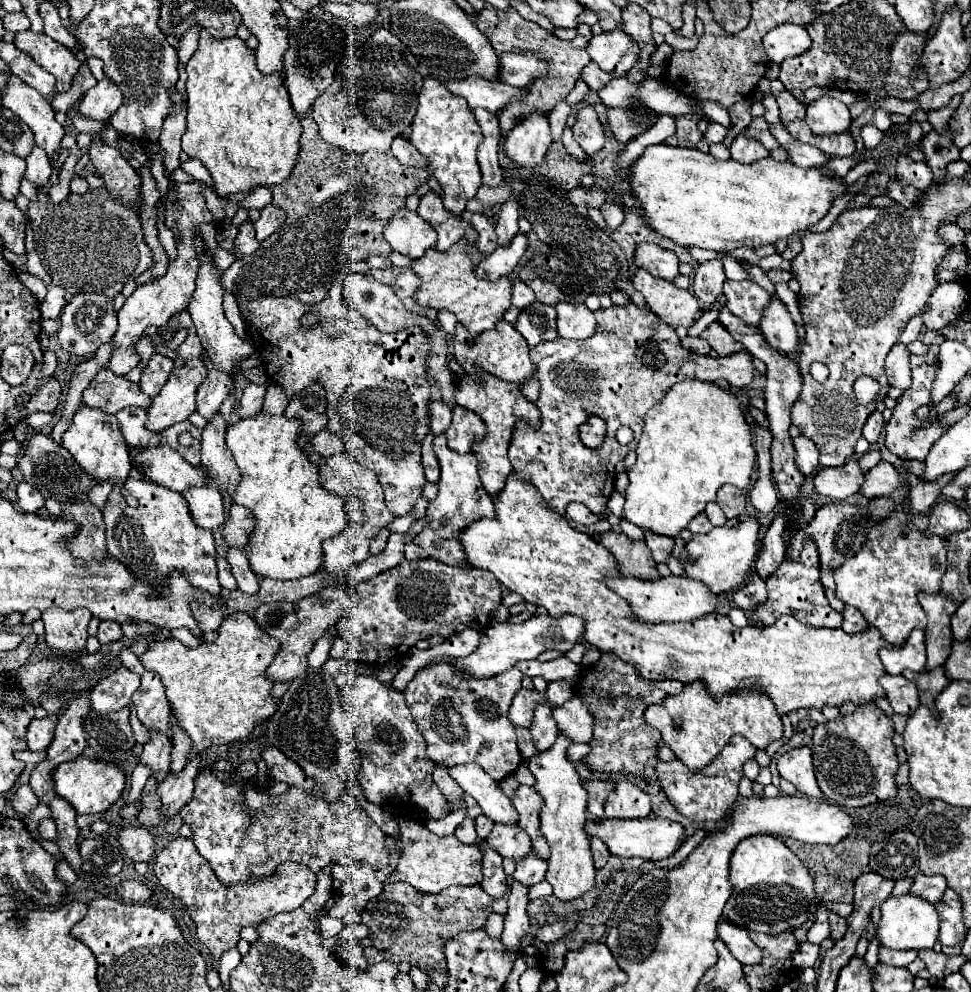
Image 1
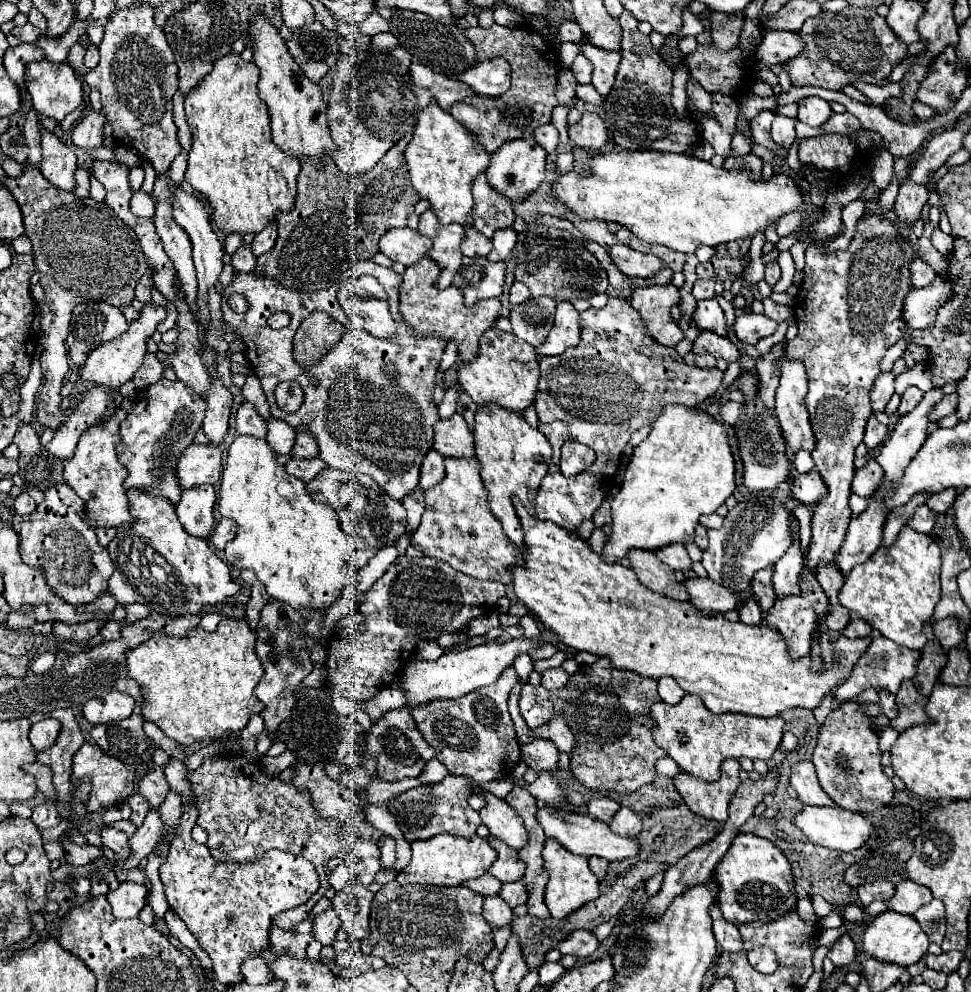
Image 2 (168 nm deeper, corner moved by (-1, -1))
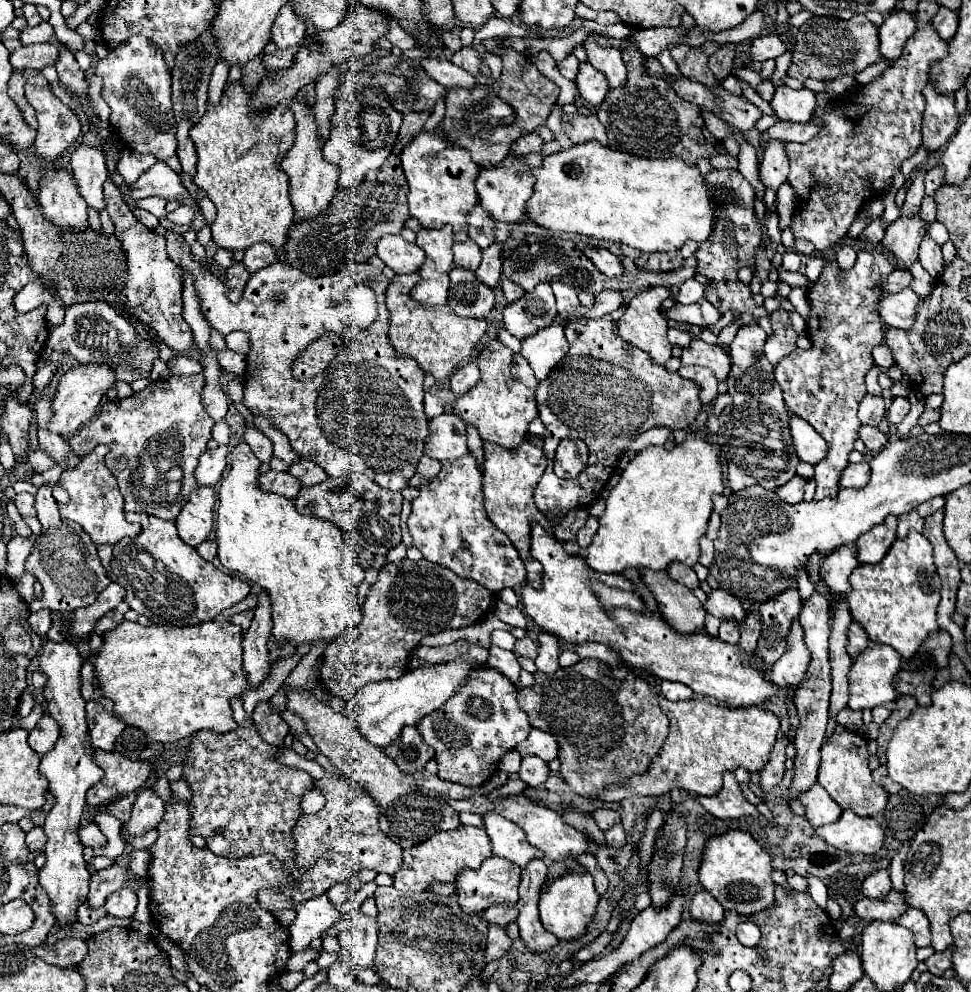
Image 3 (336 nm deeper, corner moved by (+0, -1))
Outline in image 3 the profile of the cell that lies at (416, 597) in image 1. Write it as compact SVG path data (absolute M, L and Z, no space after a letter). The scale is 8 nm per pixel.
M403 559L399 563L387 563L381 567L377 583L367 593L363 621L345 635L339 635L325 649L321 679L331 695L343 701L351 699L351 695L367 683L397 679L407 669L407 655L423 637L477 623L491 611L495 601L497 595L487 587L437 567L431 561Z

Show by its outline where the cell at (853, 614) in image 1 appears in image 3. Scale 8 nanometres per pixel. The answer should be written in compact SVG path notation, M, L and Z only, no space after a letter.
M853 621L853 623L849 625L849 643L847 643L849 655L855 659L867 645L869 645L867 633L863 631L863 627L861 627L857 621Z

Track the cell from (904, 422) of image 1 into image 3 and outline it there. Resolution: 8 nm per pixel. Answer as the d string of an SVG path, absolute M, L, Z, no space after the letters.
M895 397L893 399L893 403L889 405L889 409L887 409L887 419L889 419L889 423L901 423L901 419L909 413L909 407L911 407L911 403L909 403L909 399L907 397Z

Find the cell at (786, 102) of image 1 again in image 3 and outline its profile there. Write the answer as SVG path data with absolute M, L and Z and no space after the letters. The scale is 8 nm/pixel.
M771 139L767 143L763 159L759 163L759 175L761 175L761 181L767 187L775 189L775 191L787 179L787 175L789 175L789 157L787 157L783 141Z

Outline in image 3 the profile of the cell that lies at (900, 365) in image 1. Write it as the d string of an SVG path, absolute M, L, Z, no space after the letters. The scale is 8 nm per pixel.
M865 395L859 405L859 419L863 425L879 425L885 415L885 401L881 395Z

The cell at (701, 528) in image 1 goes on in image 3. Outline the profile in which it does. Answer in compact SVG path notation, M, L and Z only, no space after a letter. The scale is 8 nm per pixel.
M701 537L699 539L699 545L701 545L701 557L699 557L699 563L709 567L711 561L713 561L713 541L707 539L707 537Z

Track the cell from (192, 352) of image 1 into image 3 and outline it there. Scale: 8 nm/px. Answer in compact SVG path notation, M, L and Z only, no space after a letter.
M201 373L155 381L145 387L145 391L133 393L127 399L105 403L101 413L69 439L75 455L87 455L99 443L109 445L105 463L117 477L125 499L125 511L175 519L183 509L183 503L187 503L189 493L199 487L193 471L215 425L215 421L203 411L201 387Z

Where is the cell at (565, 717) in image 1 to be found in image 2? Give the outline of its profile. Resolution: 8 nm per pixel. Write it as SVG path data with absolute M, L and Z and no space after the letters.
M562 717L552 719L550 723L532 729L530 735L532 735L534 739L540 737L540 739L552 741L560 753L570 753L572 747L574 747L574 743L576 743L576 741L574 741L574 735L572 735L572 731L570 731L570 727L566 725L566 721L564 721Z

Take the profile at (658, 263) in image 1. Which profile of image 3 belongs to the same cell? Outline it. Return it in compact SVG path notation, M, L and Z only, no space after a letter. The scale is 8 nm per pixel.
M583 249L583 253L595 263L599 271L603 271L607 277L621 277L625 275L625 267L619 261L619 257L607 249Z

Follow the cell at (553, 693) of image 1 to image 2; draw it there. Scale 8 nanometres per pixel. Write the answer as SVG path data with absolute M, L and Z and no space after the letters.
M556 667L556 669L548 669L542 673L542 687L550 689L550 691L558 691L566 685L568 681L568 673L562 669L562 667Z

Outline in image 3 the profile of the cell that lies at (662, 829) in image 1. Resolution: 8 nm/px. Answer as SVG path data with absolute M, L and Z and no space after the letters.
M485 795L483 797L471 797L471 799L461 799L461 801L451 801L451 807L461 813L461 811L469 811L469 813L477 813L477 815L485 815L487 811L495 811L499 815L503 815L505 819L517 823L525 833L527 833L527 841L541 849L547 863L553 863L553 861L563 861L563 859L577 859L579 855L583 853L589 853L589 845L591 845L591 839L577 831L575 827L571 827L569 823L565 823L565 819L561 817L561 813L541 805L541 803L533 803L531 799L523 797L523 795L513 795L513 797L505 797L505 799L487 799Z

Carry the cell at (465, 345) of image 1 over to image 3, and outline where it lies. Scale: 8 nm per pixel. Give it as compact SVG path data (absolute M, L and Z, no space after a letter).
M489 339L483 345L477 355L477 365L481 379L463 397L459 397L455 403L455 413L461 415L465 423L473 423L479 429L481 439L513 449L523 441L529 423L537 417L535 373L521 353L513 353L499 339Z

